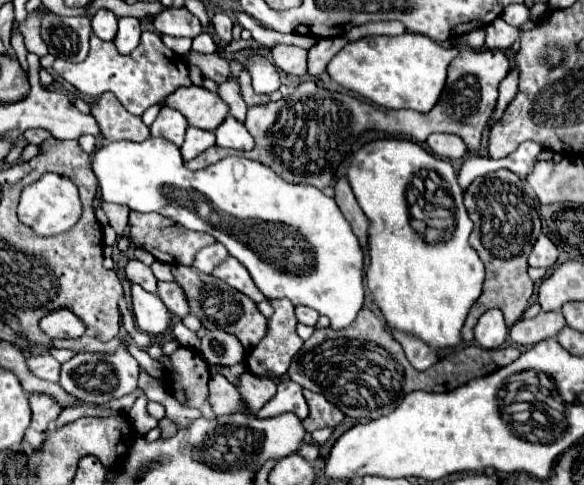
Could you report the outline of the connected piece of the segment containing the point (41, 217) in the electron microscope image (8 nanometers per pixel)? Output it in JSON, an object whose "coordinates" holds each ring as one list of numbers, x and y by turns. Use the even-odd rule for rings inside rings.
{"coordinates":[[51,172,43,174,37,182,25,186,25,190,21,190,21,198,19,198,19,206,17,206,19,220,25,226,33,228,39,236,63,234,73,224,77,224,77,220,81,218,81,212,83,212,83,206,81,206,77,186,69,178,51,174]]}

